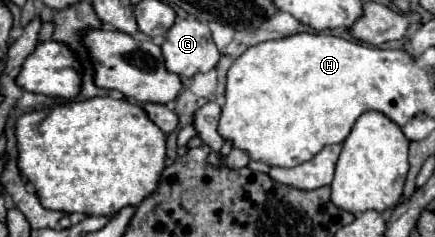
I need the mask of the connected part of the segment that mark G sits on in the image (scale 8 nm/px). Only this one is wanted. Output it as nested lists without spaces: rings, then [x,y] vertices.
[[[195,18],[177,20],[165,34],[161,50],[167,70],[185,78],[213,70],[221,58],[219,48],[211,40],[211,30]]]

